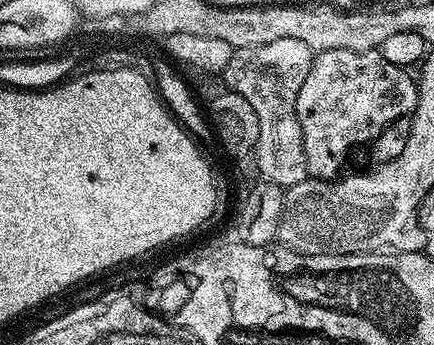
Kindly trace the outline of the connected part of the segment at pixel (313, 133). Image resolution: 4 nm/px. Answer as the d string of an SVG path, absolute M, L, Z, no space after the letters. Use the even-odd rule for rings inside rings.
M377 49L371 51L323 51L313 59L303 87L299 87L297 118L303 135L305 162L309 177L313 179L333 179L350 161L357 167L364 157L370 157L373 165L395 159L403 151L407 135L411 131L413 116L417 110L417 82L409 69L400 69L395 63L387 63Z

